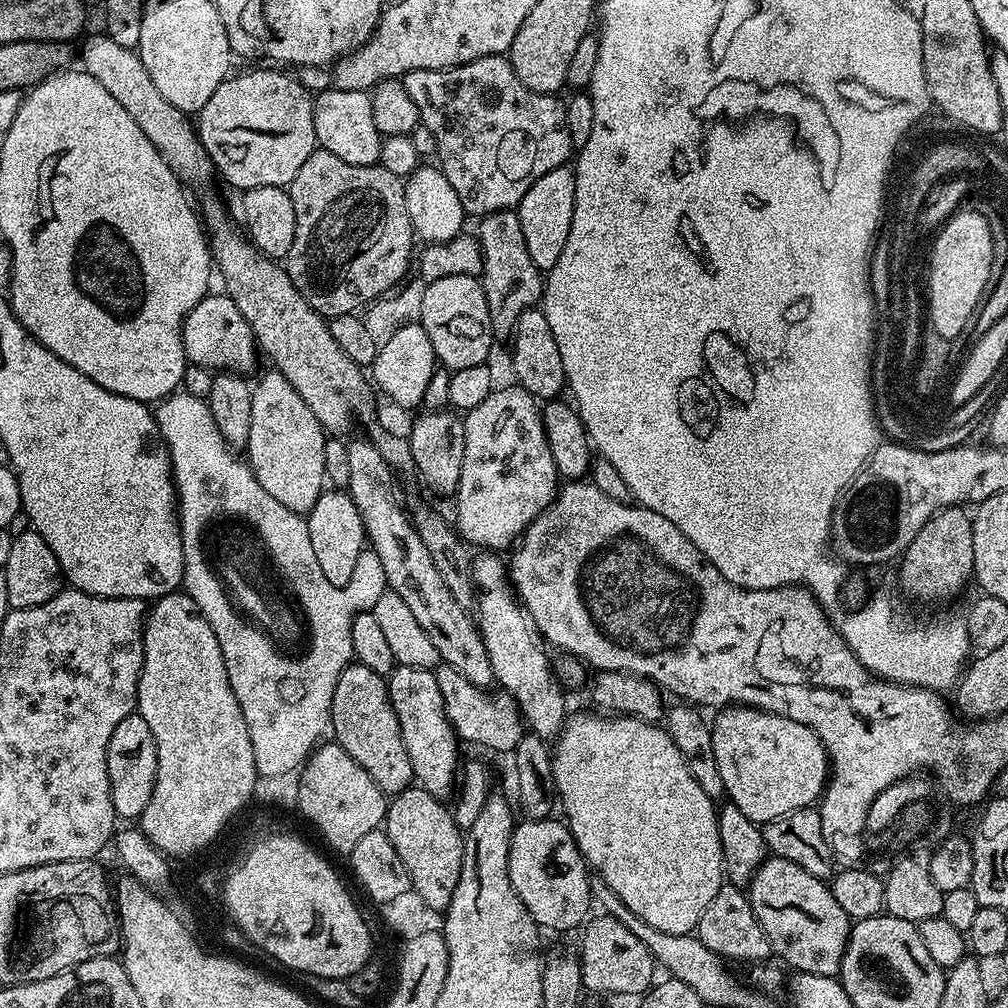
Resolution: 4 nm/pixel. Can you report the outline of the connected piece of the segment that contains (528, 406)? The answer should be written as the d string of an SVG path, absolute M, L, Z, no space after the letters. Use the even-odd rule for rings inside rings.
M497 387L488 395L486 402L478 402L478 406L471 408L463 417L464 453L462 474L454 493L454 528L465 545L477 544L480 550L511 549L525 530L554 503L562 480L554 466L554 454L550 454L550 442L546 442L541 405L525 388L511 387Z

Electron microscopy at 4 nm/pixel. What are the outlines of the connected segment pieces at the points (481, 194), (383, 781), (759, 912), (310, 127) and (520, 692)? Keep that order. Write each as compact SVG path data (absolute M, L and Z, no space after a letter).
M507 55L483 56L457 68L414 70L407 72L402 79L406 94L410 94L414 106L418 106L420 122L434 133L438 167L446 174L446 182L454 186L458 202L462 202L469 217L483 218L492 212L515 209L522 202L526 190L530 190L542 174L563 168L573 159L565 101L559 100L561 97L556 94L530 90L520 81L518 74L514 74L514 66Z
M353 662L345 666L342 674L338 674L338 686L334 686L334 698L332 699L330 732L331 735L336 735L333 736L335 743L340 744L342 750L346 750L346 754L350 754L350 758L354 758L354 762L358 762L358 766L362 766L362 770L366 770L366 774L374 778L374 782L378 782L378 786L385 794L401 792L413 783L410 758L406 755L406 746L402 742L398 714L394 714L394 706L390 702L387 679L374 674L374 670Z
M772 856L756 869L746 895L762 930L766 930L773 953L777 957L780 955L792 970L831 977L839 973L850 919L825 881L814 874L806 874L806 870L794 866L794 862Z
M256 66L253 72L244 72L241 76L229 75L214 90L210 102L202 106L198 113L198 135L206 154L210 154L213 169L224 175L228 184L239 190L274 186L283 188L292 183L294 174L302 170L302 162L310 158L318 145L314 134L313 93L304 89L300 80L291 76L291 71L281 70L276 66Z
M484 552L472 562L473 580L481 592L476 614L477 627L490 657L497 685L515 698L527 727L535 735L550 742L559 735L568 717L564 690L552 671L550 658L548 660L534 640L533 629L511 587L505 561L503 564L496 556L499 555Z

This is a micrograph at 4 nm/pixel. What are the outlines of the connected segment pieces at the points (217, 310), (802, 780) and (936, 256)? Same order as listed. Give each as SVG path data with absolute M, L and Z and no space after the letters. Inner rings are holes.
M219 295L204 296L198 302L198 306L194 306L194 310L190 310L190 314L184 316L182 342L187 363L209 370L249 374L248 372L256 368L256 356L258 357L256 336L250 330L246 318L242 318L242 310L234 306L228 295Z
M728 706L717 712L720 713L716 720L711 721L711 726L718 774L722 774L727 799L738 806L738 810L742 810L750 822L761 826L769 824L774 818L782 818L782 814L811 808L823 797L830 779L830 761L824 744L818 734L810 730L810 726L802 726L802 722L747 706Z
M952 214L943 221L942 227L935 233L930 244L930 259L926 267L926 316L932 324L931 331L937 332L946 342L951 342L960 329L967 329L970 321L976 316L978 305L985 299L986 286L984 280L991 281L992 257L994 251L992 245L986 242L986 225L981 215Z

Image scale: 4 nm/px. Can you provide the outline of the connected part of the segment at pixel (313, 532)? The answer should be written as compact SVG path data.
M325 490L321 492L318 502L314 502L312 511L307 513L310 542L314 546L314 555L318 558L318 566L322 566L322 574L326 574L326 582L333 584L337 590L344 588L354 574L354 566L360 553L365 551L366 537L364 523L358 514L358 506L354 506L351 496L344 490Z

